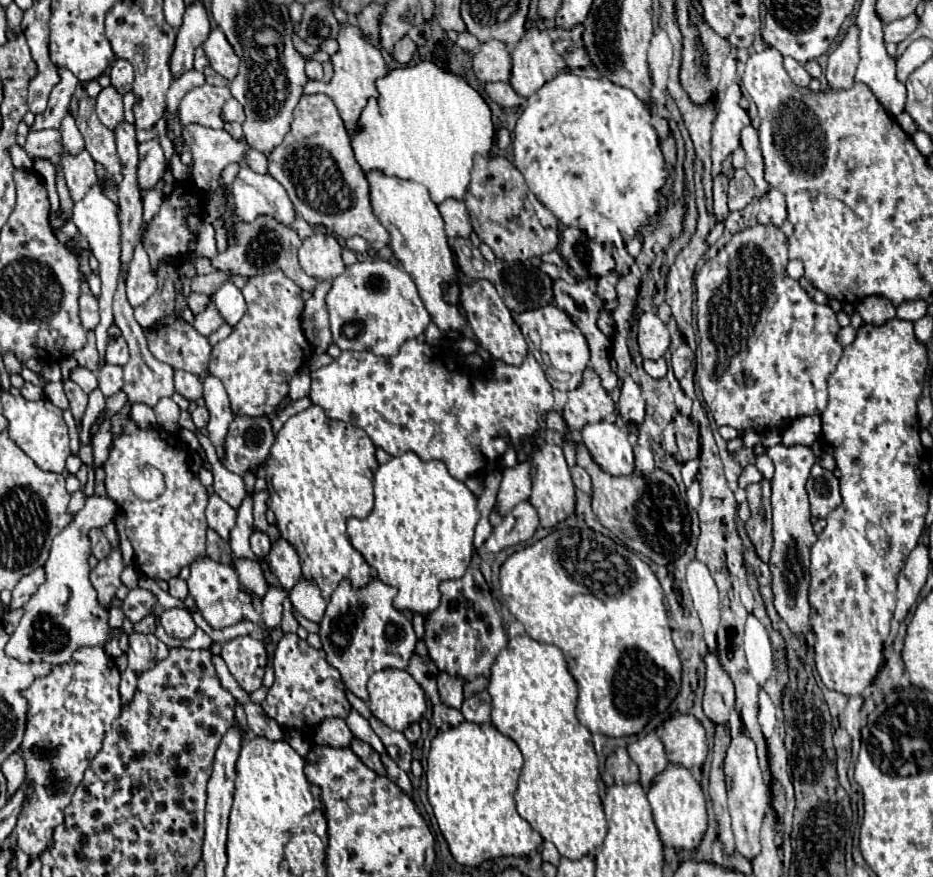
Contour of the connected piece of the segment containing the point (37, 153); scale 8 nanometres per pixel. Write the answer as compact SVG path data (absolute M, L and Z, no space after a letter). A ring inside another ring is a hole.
M45 129L45 131L29 131L25 151L37 159L37 157L47 157L55 159L63 153L63 143L61 143L61 131L59 129Z

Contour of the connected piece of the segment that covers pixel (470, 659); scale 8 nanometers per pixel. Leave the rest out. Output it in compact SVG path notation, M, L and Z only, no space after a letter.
M469 567L461 579L441 583L441 605L425 619L425 643L429 657L441 671L473 681L479 675L489 675L499 651L505 649L507 633L501 615L493 605L493 597L485 577L477 567Z

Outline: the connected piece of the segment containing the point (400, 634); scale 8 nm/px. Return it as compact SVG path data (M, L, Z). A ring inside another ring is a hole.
M343 579L333 591L325 615L319 623L319 635L327 661L337 667L347 689L364 702L369 700L367 683L369 677L381 667L405 669L409 657L415 651L415 631L411 621L393 607L395 587L385 585L379 579L371 579L365 587L355 589L349 579Z

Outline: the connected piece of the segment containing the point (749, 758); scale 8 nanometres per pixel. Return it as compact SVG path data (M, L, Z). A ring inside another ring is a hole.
M741 731L737 737L733 737L727 757L725 757L725 777L727 777L727 791L729 791L729 813L733 821L733 833L735 833L735 843L737 849L743 853L747 859L755 859L759 855L759 829L765 811L769 809L771 803L771 791L767 783L763 781L761 767L757 763L757 753L755 753L755 743L753 739Z

